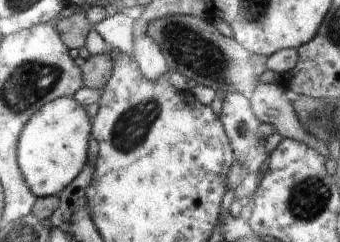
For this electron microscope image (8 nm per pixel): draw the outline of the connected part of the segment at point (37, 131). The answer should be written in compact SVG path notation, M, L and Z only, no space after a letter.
M76 97L49 102L26 123L19 144L19 163L36 196L53 197L65 191L85 171L88 160L90 120Z

